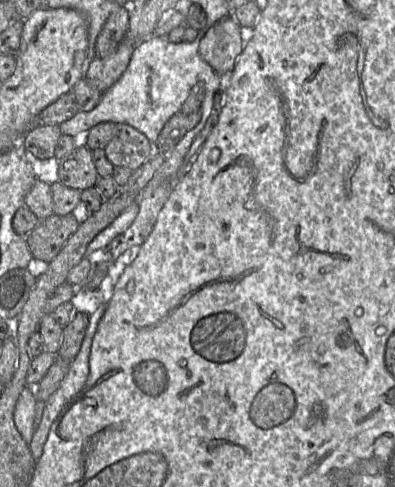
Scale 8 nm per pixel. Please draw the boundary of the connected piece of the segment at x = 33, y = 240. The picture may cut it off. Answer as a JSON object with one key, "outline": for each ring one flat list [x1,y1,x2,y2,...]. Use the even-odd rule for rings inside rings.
{"outline":[[72,213,52,214,40,219,36,227,25,236,33,258,50,263,77,231,79,225]]}

